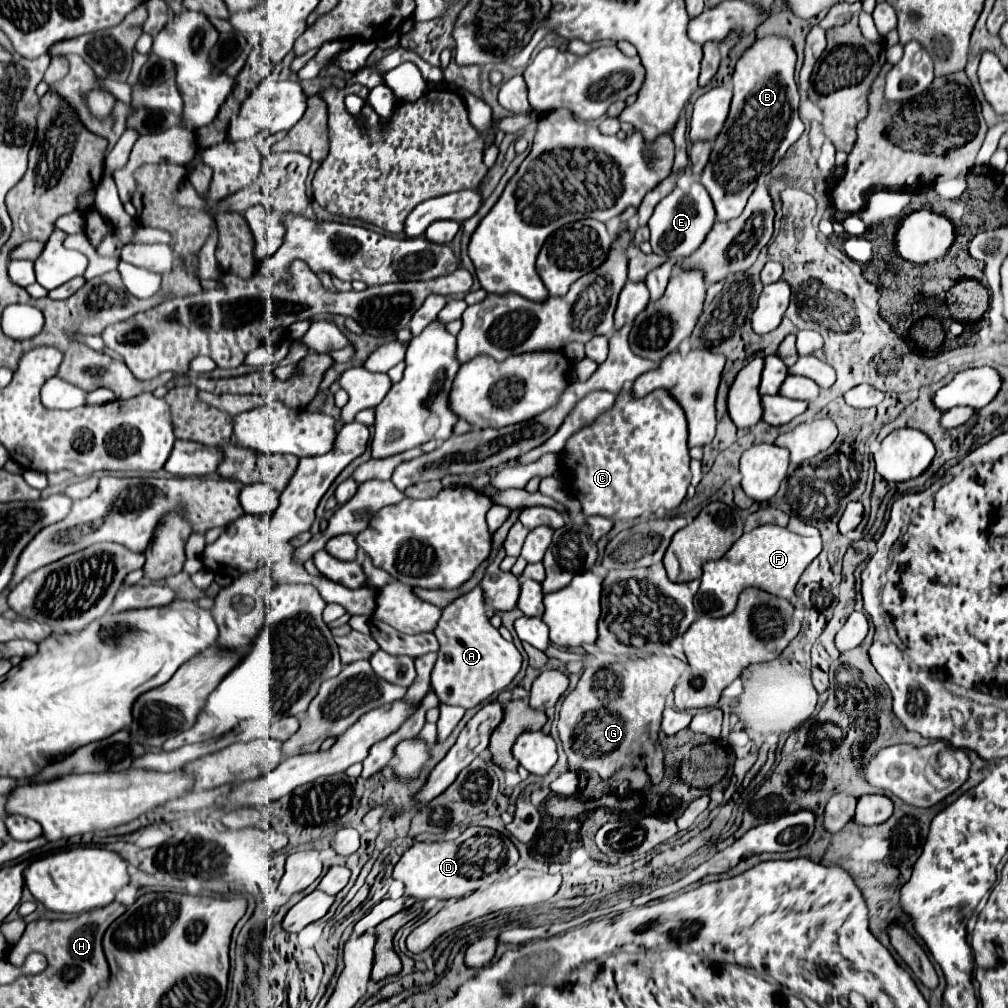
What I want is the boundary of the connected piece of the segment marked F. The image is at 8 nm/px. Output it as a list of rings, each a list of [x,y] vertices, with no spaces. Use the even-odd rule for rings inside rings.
[[[772,523],[760,525],[744,533],[722,559],[704,563],[704,573],[700,579],[698,593],[694,597],[694,607],[698,615],[724,617],[734,611],[738,595],[746,587],[758,587],[772,595],[790,599],[794,595],[794,587],[800,575],[820,551],[822,551],[820,537],[802,537],[788,531],[786,527],[778,527]],[[704,583],[708,583],[708,587],[702,587]],[[702,589],[706,589],[704,593],[716,593],[716,595],[702,595]]]

